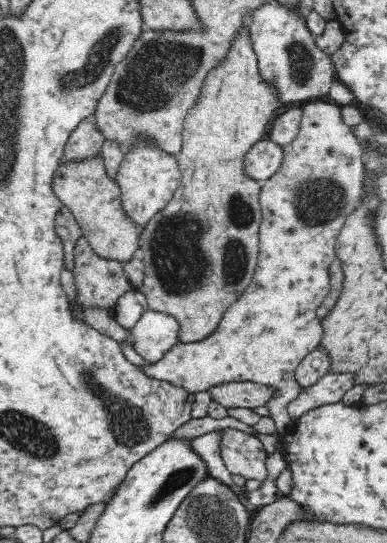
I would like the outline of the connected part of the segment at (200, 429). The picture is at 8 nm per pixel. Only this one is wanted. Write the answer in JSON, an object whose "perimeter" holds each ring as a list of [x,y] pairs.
{"perimeter":[[[207,415],[203,416],[203,418],[191,418],[189,422],[185,422],[183,426],[179,426],[177,430],[171,432],[165,441],[169,441],[171,439],[187,439],[189,441],[195,437],[199,437],[203,434],[225,427],[237,428],[257,437],[261,435],[261,433],[254,429],[253,426],[248,425],[233,416],[228,415],[224,418],[214,419]]]}

